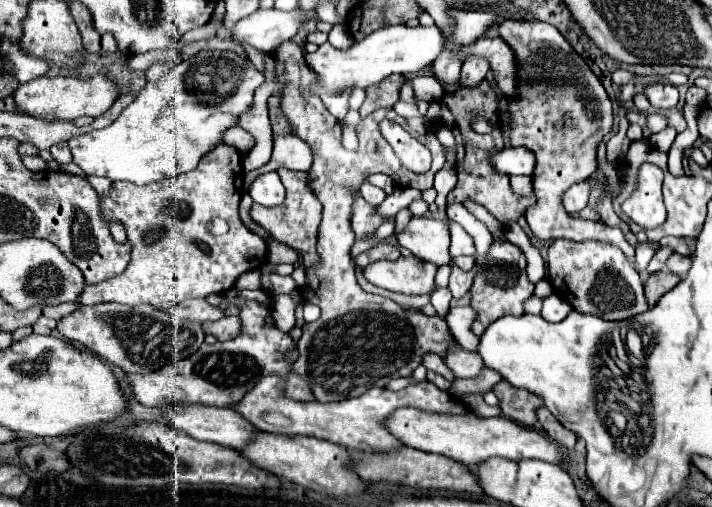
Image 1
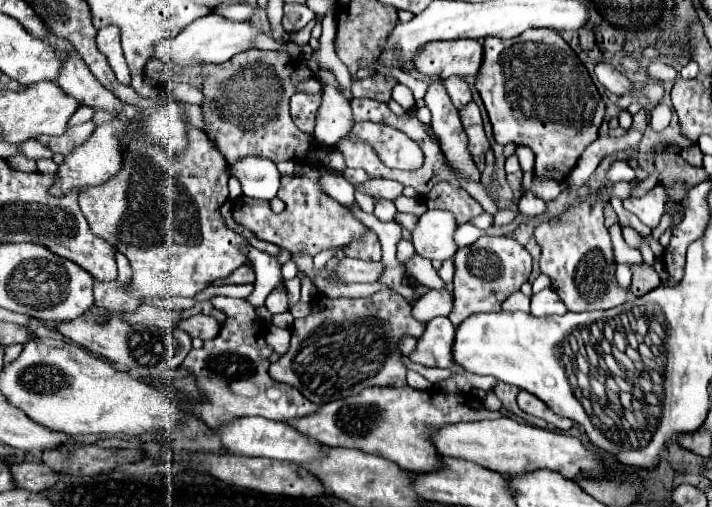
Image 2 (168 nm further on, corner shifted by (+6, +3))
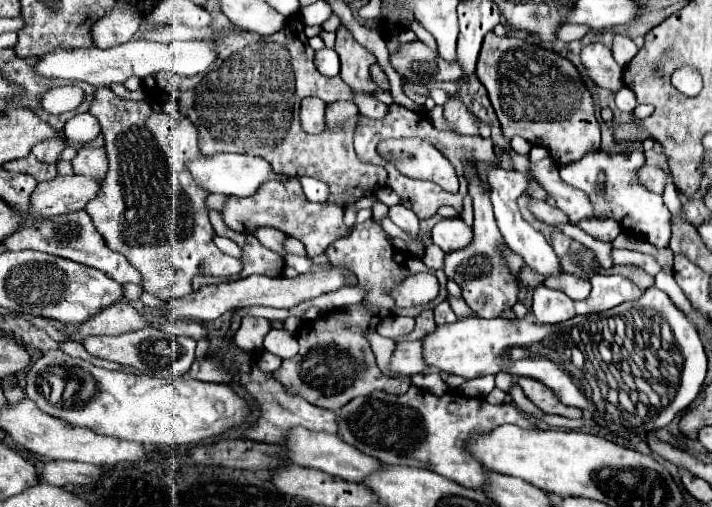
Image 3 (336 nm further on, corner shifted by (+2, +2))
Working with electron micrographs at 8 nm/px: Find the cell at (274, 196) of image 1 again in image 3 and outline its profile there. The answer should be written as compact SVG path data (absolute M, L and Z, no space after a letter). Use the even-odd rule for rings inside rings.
M213 154L213 156L197 156L187 162L187 170L191 172L195 184L209 194L227 194L227 196L249 196L255 190L273 180L273 170L269 162L251 154Z

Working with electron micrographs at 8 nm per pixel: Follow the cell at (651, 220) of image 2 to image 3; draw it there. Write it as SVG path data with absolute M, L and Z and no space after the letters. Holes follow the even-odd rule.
M589 152L585 158L581 158L579 162L573 164L565 164L561 168L561 180L565 184L571 184L573 188L583 190L589 198L591 194L595 194L595 180L599 176L599 172L603 170L607 176L607 188L605 188L605 196L601 198L601 204L595 204L595 216L597 218L613 218L621 224L623 230L633 232L641 238L645 238L645 242L649 242L655 248L667 248L669 246L669 238L671 238L671 212L667 210L667 206L663 204L663 198L655 192L649 192L639 180L637 180L637 172L641 170L641 166L645 165L645 155L643 152L627 152L627 154L613 154L613 152Z

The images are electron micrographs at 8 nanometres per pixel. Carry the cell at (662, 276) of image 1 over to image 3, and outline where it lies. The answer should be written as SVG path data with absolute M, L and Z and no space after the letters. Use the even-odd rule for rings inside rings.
M617 266L615 270L603 270L603 268L601 268L601 272L603 272L603 274L621 274L621 276L627 276L627 278L631 278L641 290L647 290L649 286L655 284L653 276L649 276L643 268L637 268L637 266Z

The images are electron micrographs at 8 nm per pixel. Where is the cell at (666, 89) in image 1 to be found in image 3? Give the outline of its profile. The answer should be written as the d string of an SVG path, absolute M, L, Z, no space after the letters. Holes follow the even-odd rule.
M601 42L587 44L581 50L581 64L583 64L587 76L599 88L607 88L611 92L617 92L623 86L619 64L615 62L611 50L607 46L603 46Z

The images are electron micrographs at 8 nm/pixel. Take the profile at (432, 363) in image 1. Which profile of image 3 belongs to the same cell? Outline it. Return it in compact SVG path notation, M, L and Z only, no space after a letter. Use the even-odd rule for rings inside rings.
M389 316L389 318L385 318L385 320L377 326L377 334L389 336L389 338L397 338L397 336L401 336L401 334L409 334L413 328L415 328L415 318Z

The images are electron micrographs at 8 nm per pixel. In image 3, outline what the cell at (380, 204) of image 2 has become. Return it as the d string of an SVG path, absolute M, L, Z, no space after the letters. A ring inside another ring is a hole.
M401 204L391 206L391 208L389 208L389 218L391 218L403 232L407 232L421 248L425 248L425 242L423 242L421 236L419 236L419 218L417 218L411 210L405 210L405 206L401 206Z

